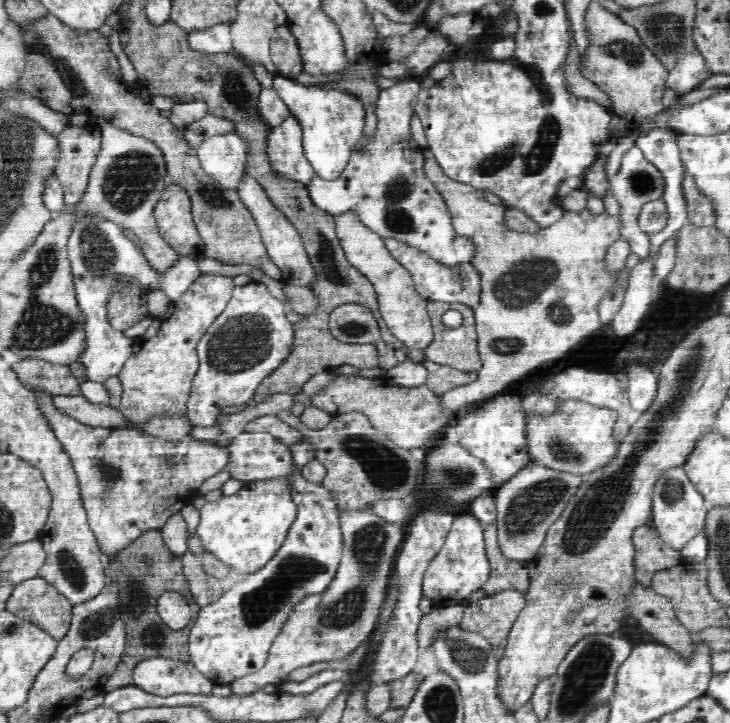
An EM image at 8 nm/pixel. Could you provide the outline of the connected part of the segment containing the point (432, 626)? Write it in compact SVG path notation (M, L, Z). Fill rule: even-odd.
M466 602L452 604L446 608L433 609L431 613L424 614L418 626L419 647L432 646L433 634L446 625L460 625L465 611Z

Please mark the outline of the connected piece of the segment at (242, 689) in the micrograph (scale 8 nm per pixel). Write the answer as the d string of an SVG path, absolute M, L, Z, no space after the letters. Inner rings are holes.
M340 510L339 517L343 554L336 576L321 593L308 593L295 604L274 638L264 666L230 683L230 691L235 695L249 695L266 684L281 684L296 668L346 660L374 632L387 578L395 566L394 556L399 554L405 532L402 526L383 520L372 511Z

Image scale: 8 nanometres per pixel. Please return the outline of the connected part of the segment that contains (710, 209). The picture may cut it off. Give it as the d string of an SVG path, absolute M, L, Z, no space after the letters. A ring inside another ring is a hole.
M690 175L682 180L683 200L686 202L686 212L691 224L700 228L714 227L714 206L707 200L706 195L695 186L694 179Z

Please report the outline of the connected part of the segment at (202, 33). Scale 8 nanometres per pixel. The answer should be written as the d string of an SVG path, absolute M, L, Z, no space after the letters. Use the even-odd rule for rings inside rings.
M218 24L207 30L194 31L188 40L190 47L201 52L233 53L232 26L234 24Z

